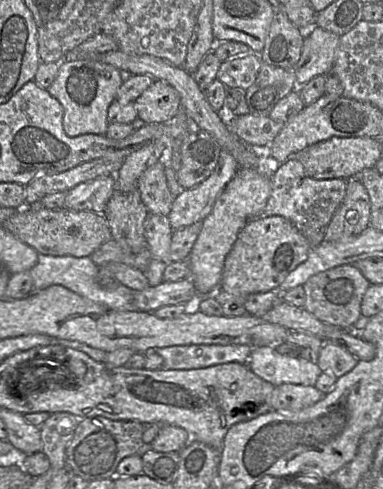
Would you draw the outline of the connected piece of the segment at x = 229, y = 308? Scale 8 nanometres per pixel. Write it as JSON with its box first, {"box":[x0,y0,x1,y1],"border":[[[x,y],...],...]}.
{"box":[213,216,312,317],"border":[[[259,216],[251,220],[238,233],[230,252],[226,256],[220,283],[213,294],[222,307],[223,315],[236,317],[246,313],[245,301],[250,294],[276,291],[287,275],[304,262],[312,246],[295,225],[282,216]]]}

